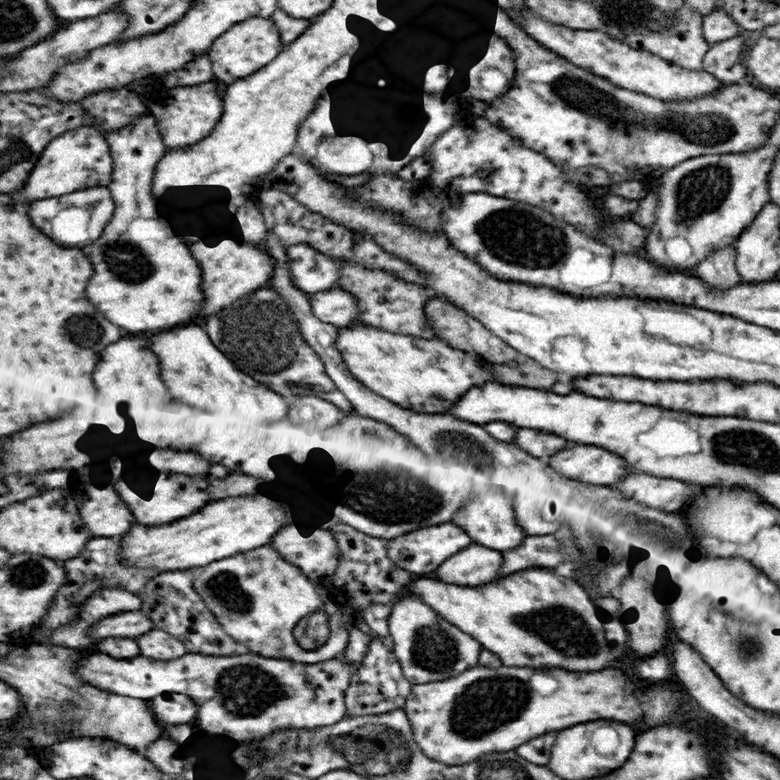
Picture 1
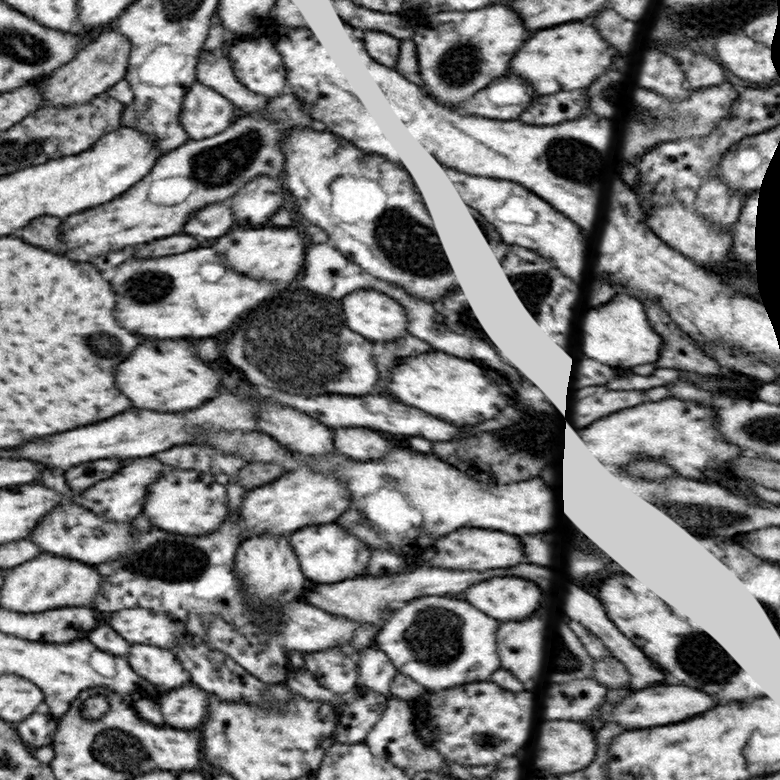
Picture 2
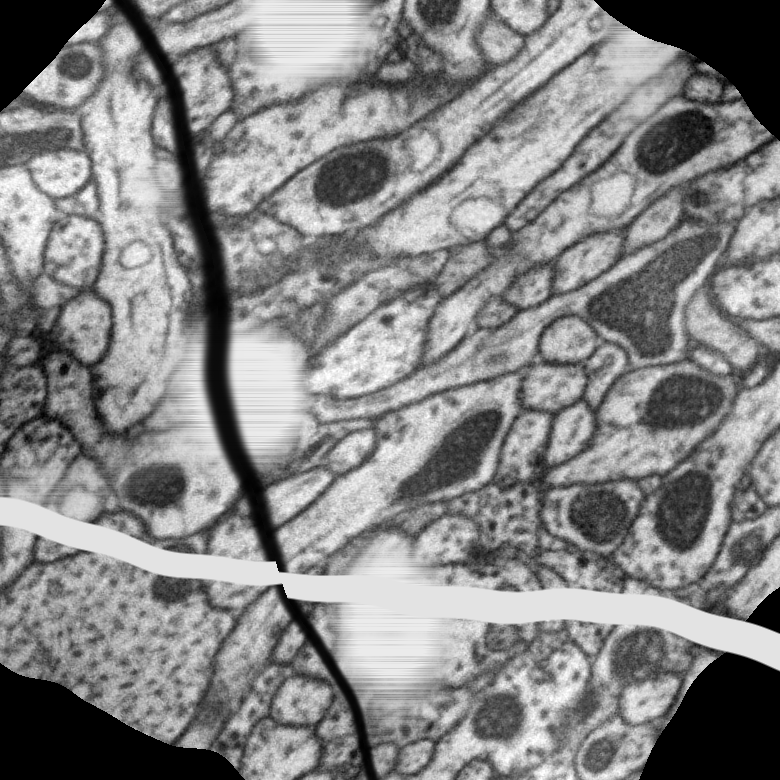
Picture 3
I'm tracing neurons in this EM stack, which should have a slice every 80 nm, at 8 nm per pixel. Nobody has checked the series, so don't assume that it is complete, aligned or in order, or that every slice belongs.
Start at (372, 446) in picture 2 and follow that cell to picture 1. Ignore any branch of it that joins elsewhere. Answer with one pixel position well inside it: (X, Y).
(311, 412)

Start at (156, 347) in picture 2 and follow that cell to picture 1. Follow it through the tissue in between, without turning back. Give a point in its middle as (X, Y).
(131, 373)

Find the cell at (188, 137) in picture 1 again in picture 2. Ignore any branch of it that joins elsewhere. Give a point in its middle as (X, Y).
(208, 114)

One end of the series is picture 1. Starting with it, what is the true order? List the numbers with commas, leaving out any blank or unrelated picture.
1, 3, 2

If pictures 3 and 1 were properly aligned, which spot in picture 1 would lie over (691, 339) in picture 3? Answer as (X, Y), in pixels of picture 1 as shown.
(623, 599)

